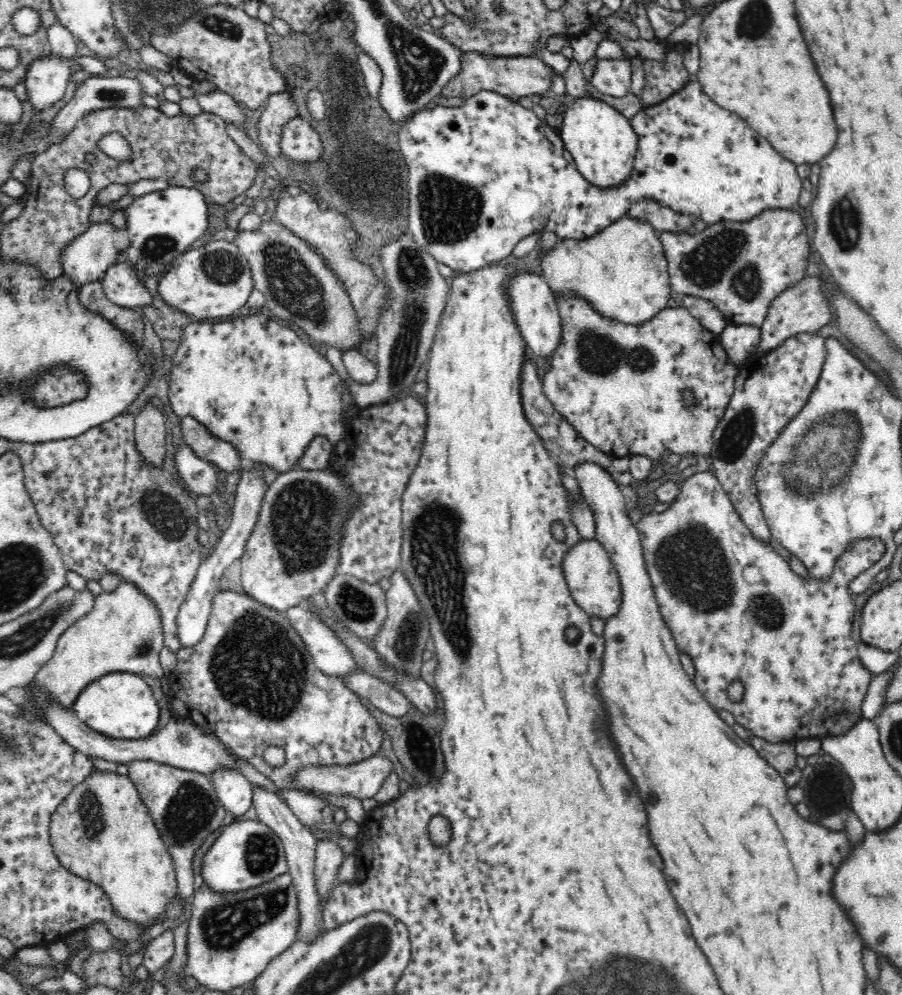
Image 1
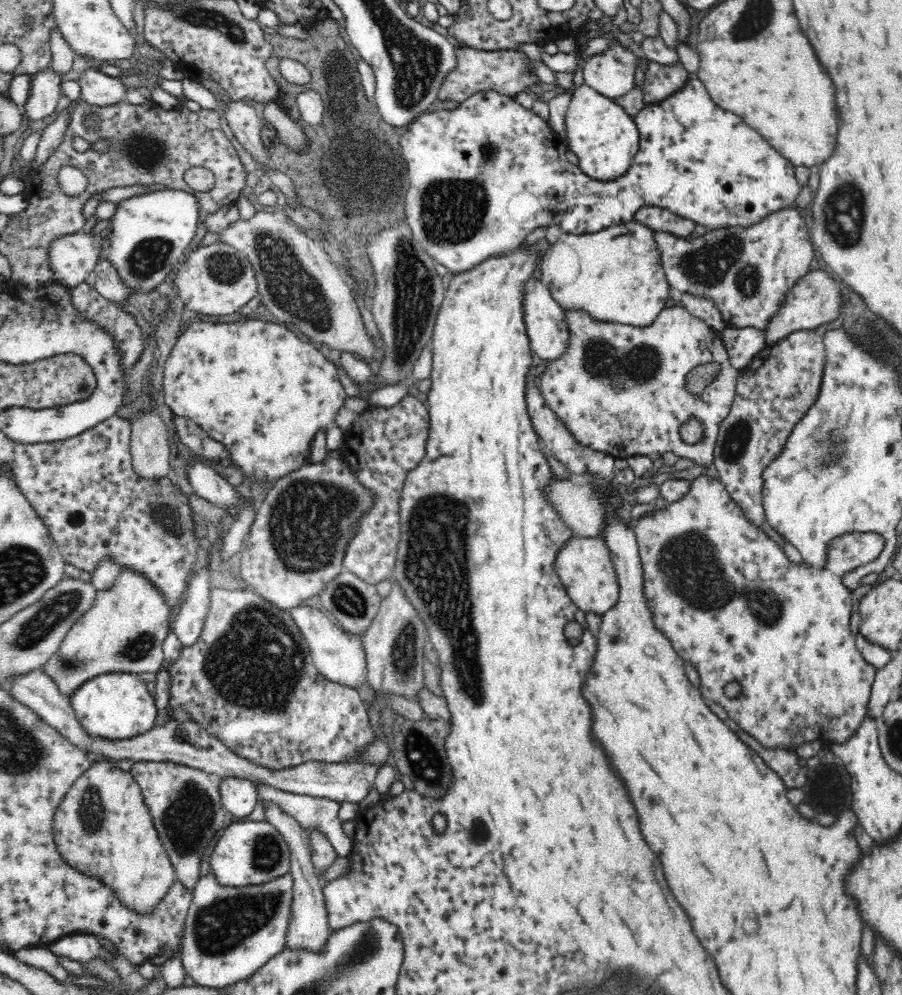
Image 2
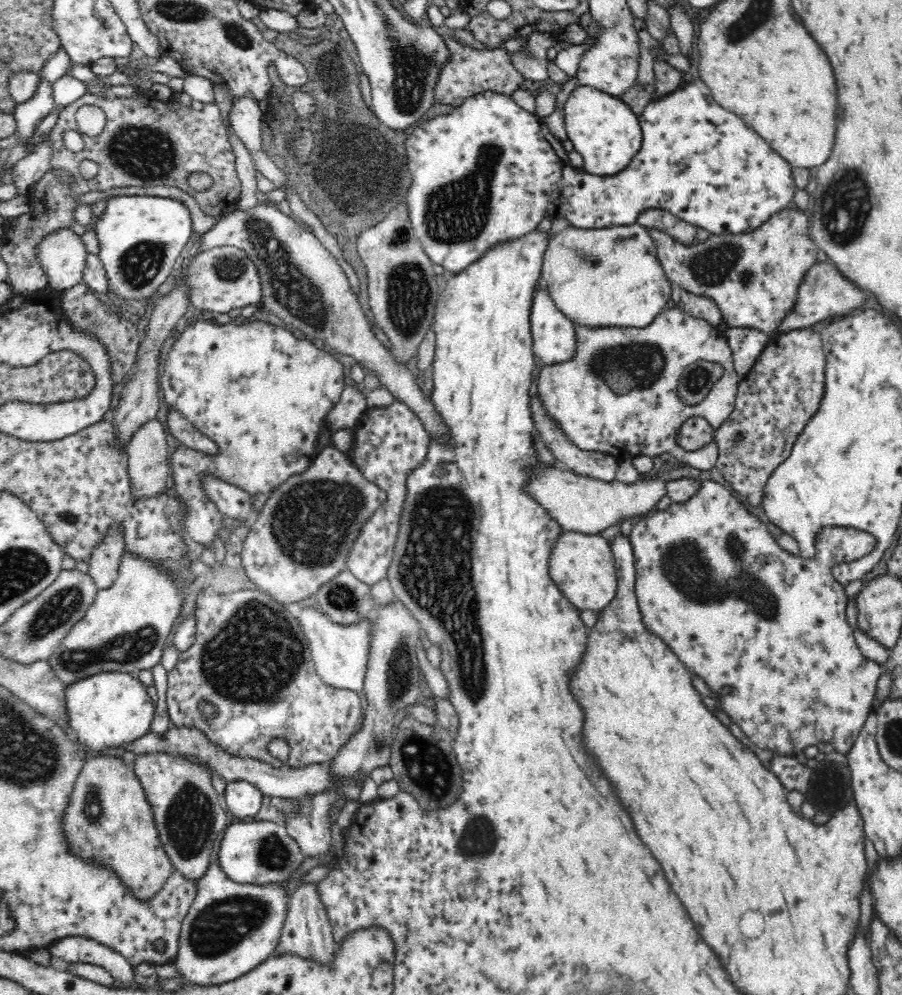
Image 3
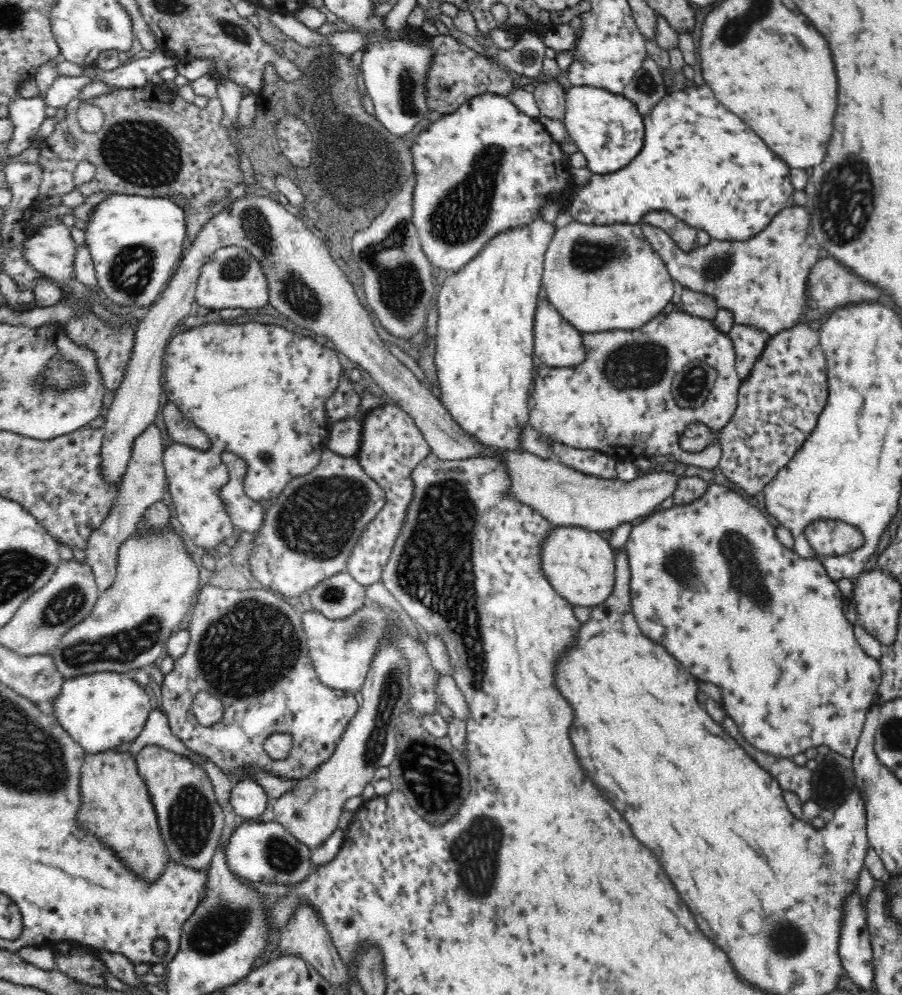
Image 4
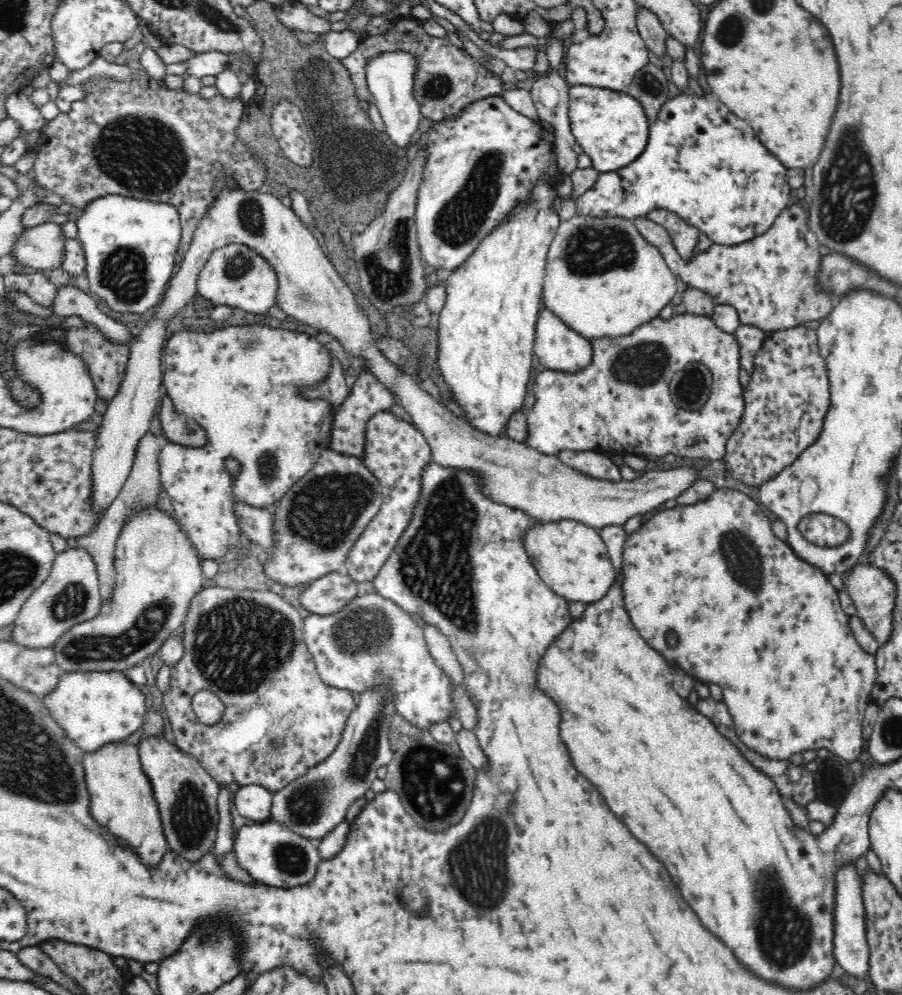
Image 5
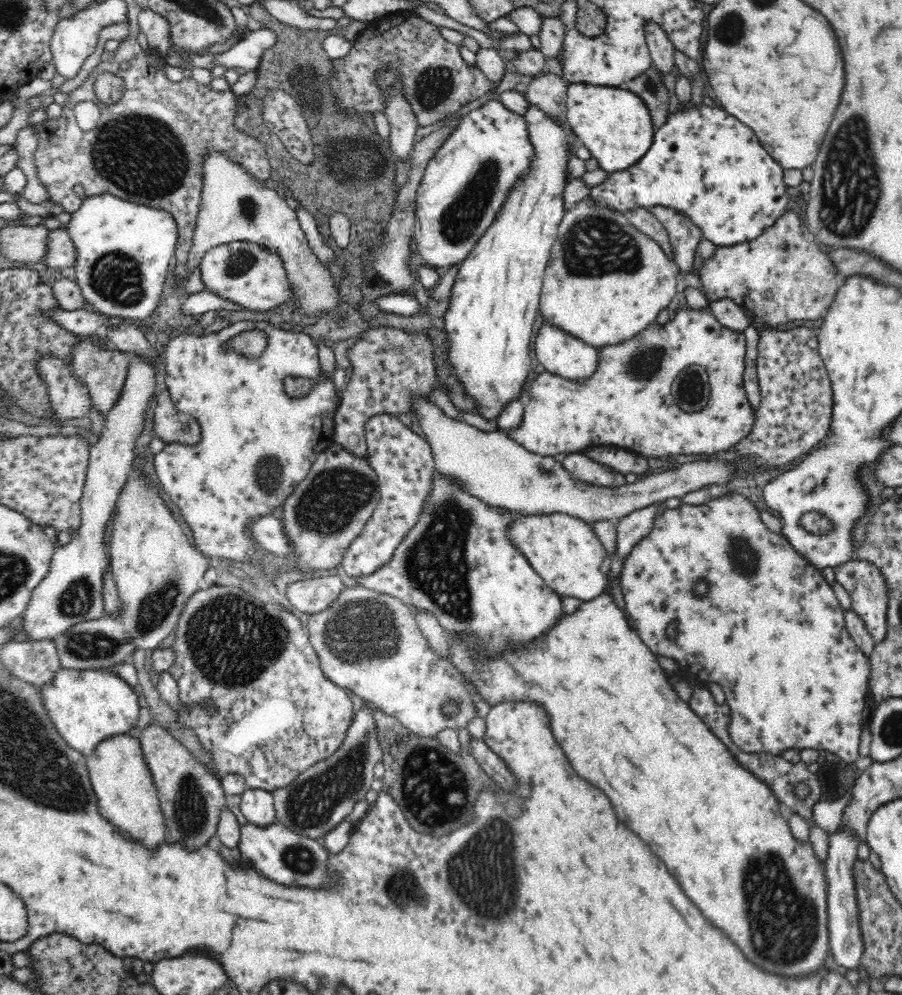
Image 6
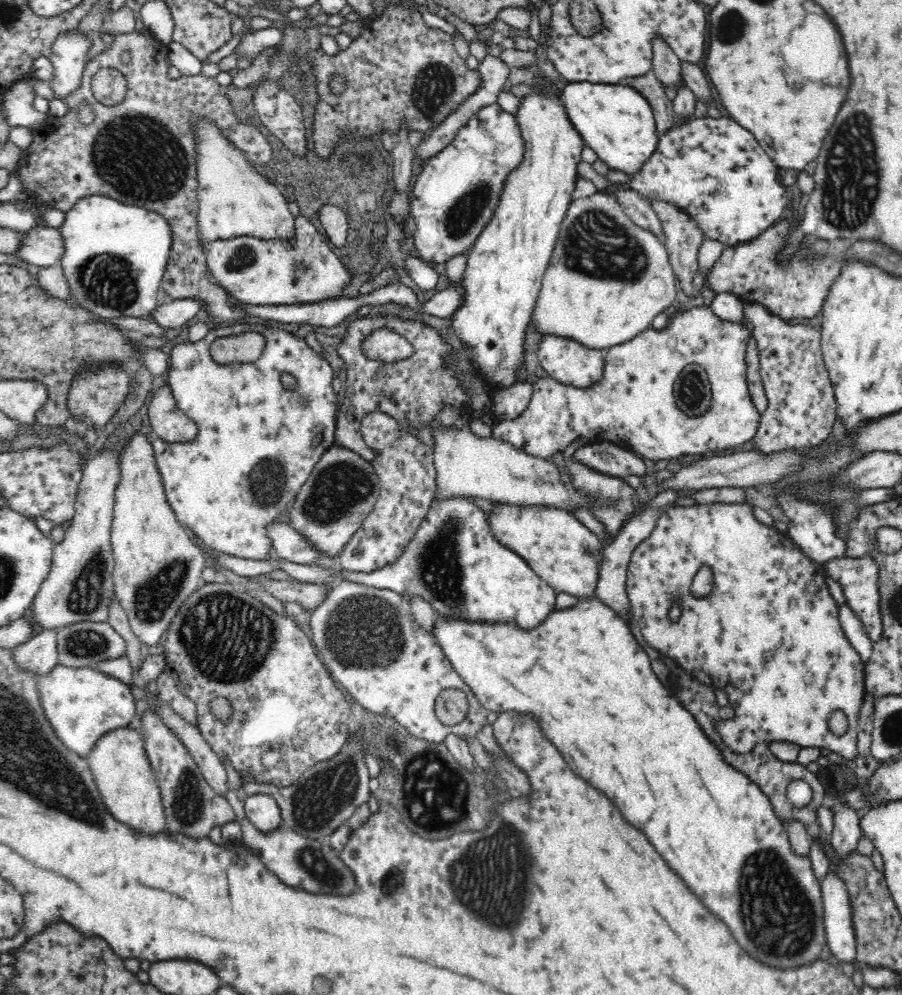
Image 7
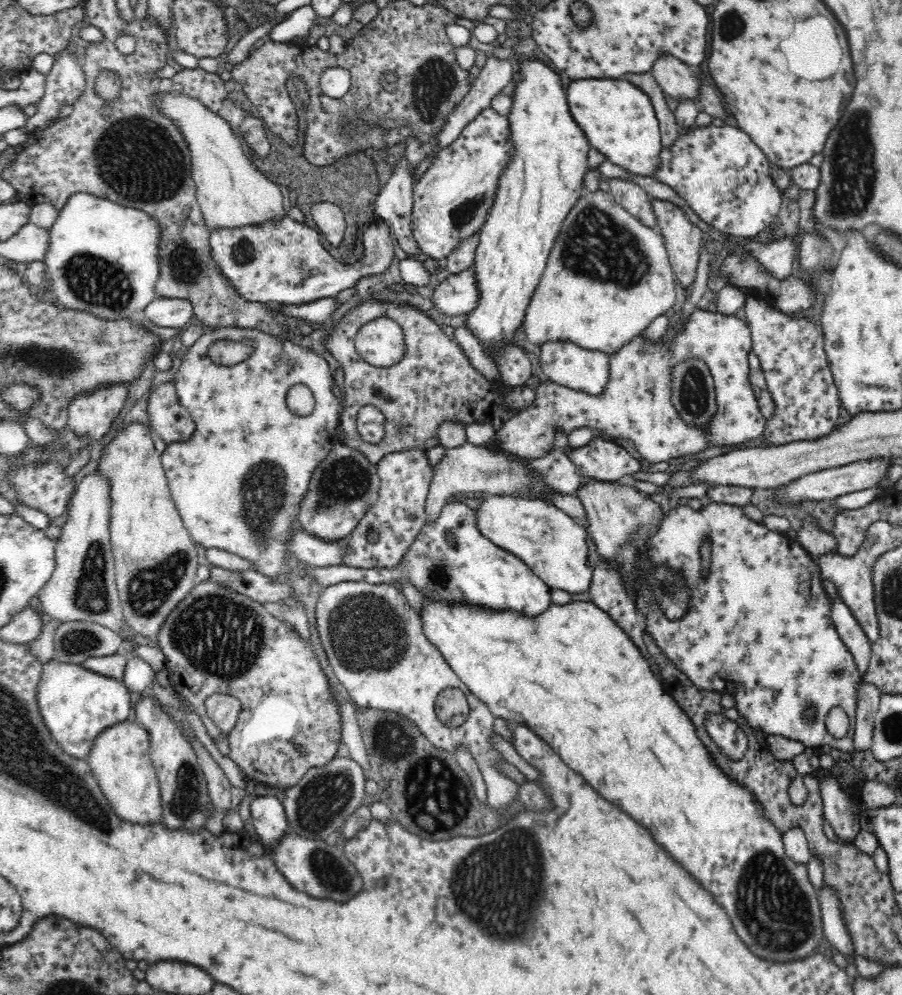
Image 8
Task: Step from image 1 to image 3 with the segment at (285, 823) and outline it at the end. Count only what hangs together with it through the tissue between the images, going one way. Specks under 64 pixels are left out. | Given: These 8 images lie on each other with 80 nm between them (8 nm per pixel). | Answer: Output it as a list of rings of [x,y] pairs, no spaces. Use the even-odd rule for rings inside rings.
[[[304,884],[291,895],[290,908],[287,910],[280,940],[276,944],[276,950],[271,957],[292,954],[305,960],[314,960],[320,965],[333,967],[336,962],[337,945],[333,939],[333,932],[326,909],[320,901],[320,895],[316,891],[316,885]]]

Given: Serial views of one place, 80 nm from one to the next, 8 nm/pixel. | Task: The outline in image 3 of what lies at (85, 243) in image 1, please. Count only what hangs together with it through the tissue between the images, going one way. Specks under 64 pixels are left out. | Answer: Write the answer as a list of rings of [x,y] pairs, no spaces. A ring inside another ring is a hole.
[[[70,228],[48,232],[36,251],[36,259],[48,276],[48,286],[62,292],[82,283],[86,252],[86,246]]]

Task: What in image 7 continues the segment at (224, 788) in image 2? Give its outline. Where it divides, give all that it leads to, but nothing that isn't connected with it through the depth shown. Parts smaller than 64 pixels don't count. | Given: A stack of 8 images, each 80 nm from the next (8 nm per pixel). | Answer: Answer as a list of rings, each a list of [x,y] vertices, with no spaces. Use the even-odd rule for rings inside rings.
[[[255,794],[247,797],[245,812],[246,818],[262,833],[284,827],[280,807],[270,795]]]

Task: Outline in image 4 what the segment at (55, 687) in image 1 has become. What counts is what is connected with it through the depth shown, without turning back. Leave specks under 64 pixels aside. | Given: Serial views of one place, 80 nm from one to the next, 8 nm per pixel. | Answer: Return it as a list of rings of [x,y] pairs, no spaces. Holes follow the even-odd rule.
[[[168,524],[166,528],[157,528],[157,526],[154,526],[154,528],[148,528],[148,530],[143,530],[143,526],[138,525],[136,531],[132,532],[132,534],[120,544],[120,548],[118,548],[117,575],[113,585],[103,593],[100,592],[99,599],[96,601],[90,616],[87,616],[82,622],[75,624],[68,632],[65,632],[59,640],[59,644],[56,645],[54,650],[50,653],[54,659],[56,668],[58,668],[65,678],[95,672],[119,672],[128,674],[130,670],[136,670],[136,668],[149,668],[150,663],[154,662],[154,660],[162,654],[162,648],[164,648],[167,638],[173,633],[174,628],[184,620],[184,615],[190,610],[190,604],[194,602],[196,594],[201,588],[198,583],[200,578],[198,571],[199,565],[198,558],[186,550],[186,545],[182,537],[170,524]]]

